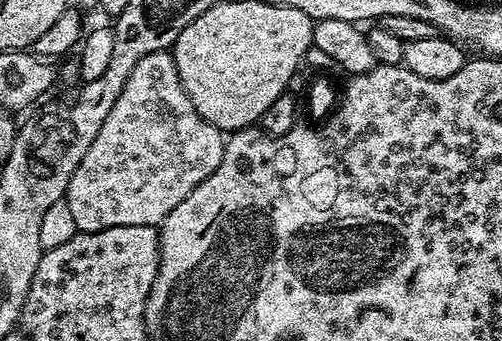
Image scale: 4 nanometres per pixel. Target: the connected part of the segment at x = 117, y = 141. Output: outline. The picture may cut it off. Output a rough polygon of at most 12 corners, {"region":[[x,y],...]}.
{"region":[[144,55],[66,188],[77,232],[161,226],[224,155]]}

